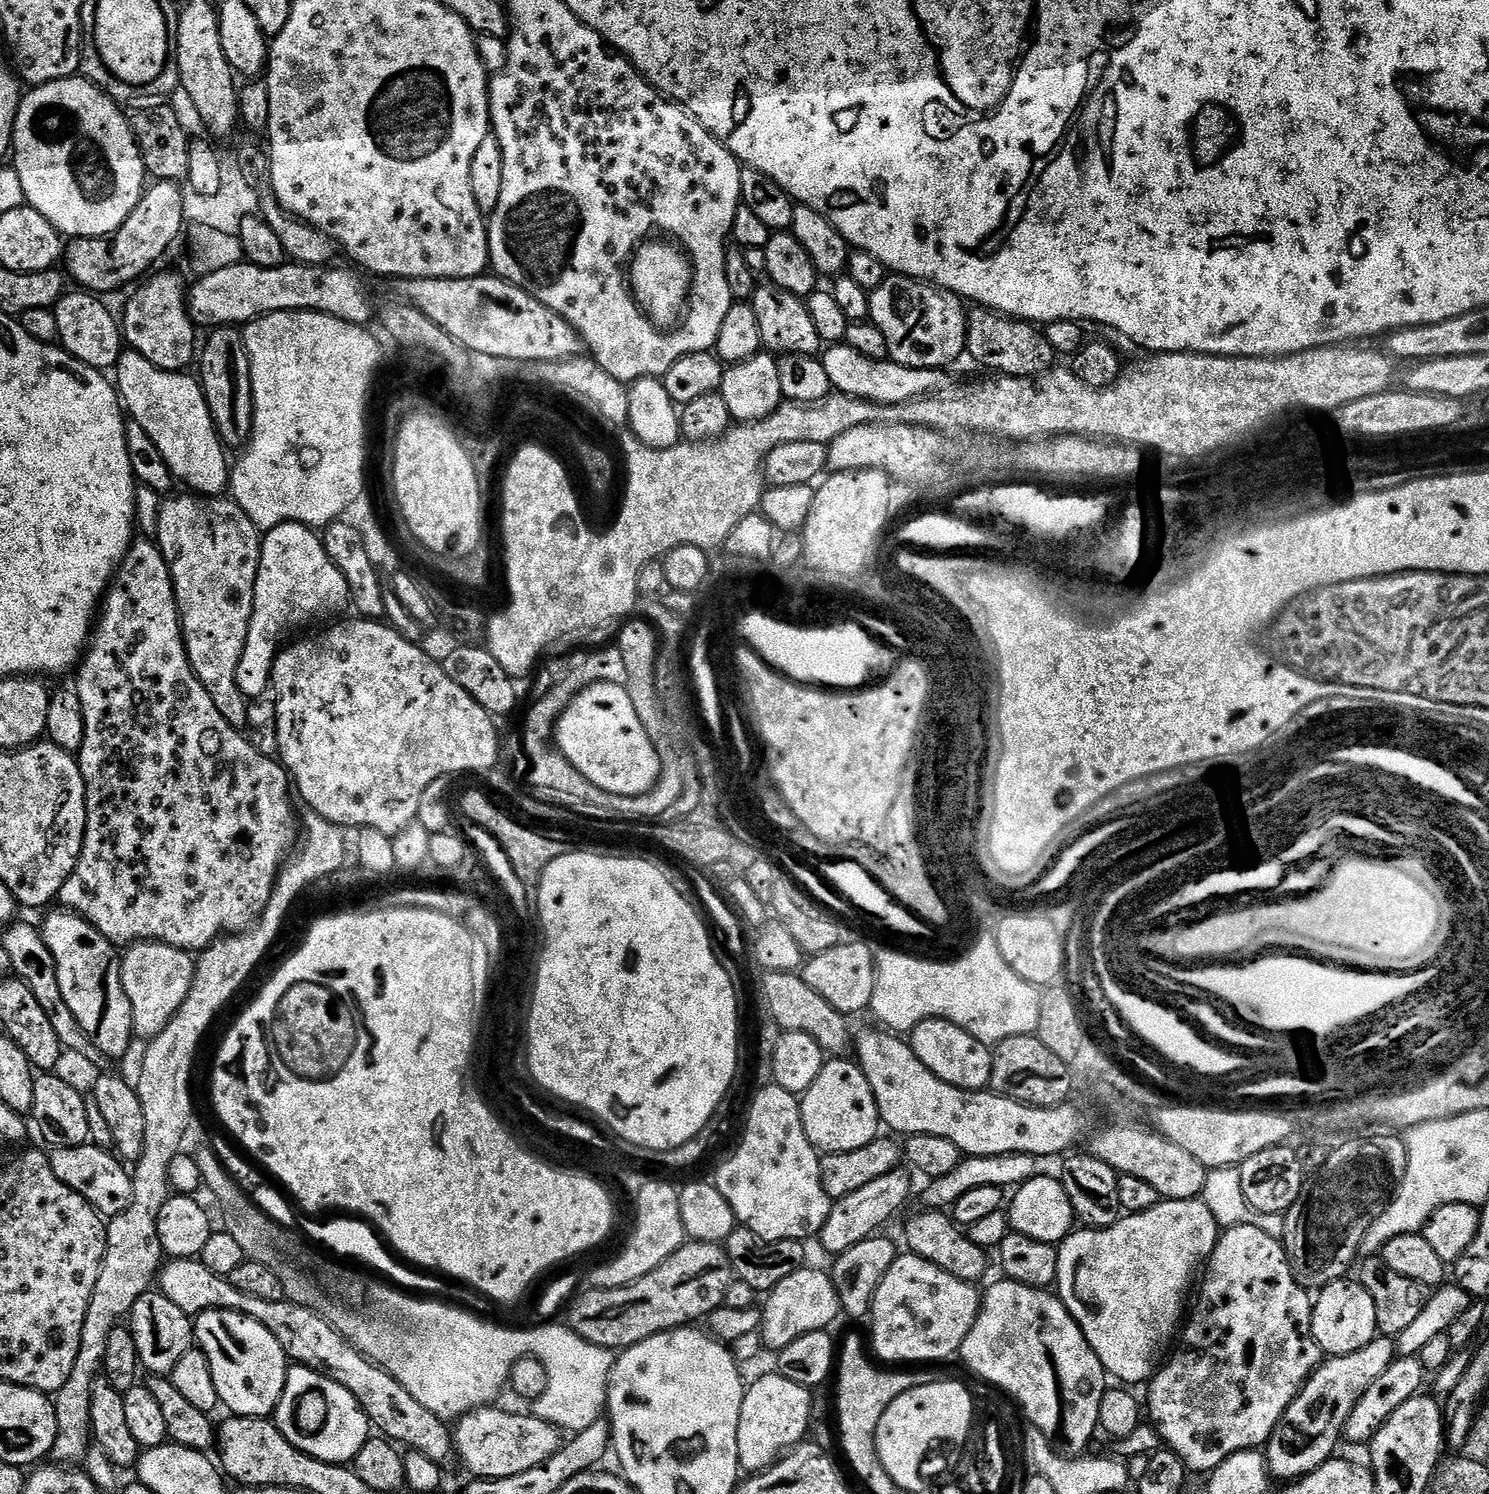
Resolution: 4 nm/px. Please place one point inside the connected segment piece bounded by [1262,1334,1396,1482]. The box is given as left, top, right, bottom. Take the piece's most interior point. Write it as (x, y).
(1304, 1438)

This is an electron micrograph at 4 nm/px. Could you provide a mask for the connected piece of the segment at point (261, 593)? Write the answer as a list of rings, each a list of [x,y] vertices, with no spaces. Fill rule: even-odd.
[[[288,521],[267,529],[260,545],[260,569],[254,586],[252,617],[248,637],[238,662],[238,690],[249,701],[269,691],[272,662],[280,639],[307,620],[328,616],[349,603],[346,578],[326,554],[323,539],[305,524]],[[277,643],[277,644],[276,644]]]

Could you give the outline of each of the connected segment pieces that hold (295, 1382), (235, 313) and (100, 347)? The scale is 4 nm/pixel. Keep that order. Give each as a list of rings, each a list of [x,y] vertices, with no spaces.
[[[289,1367],[274,1413],[276,1428],[292,1445],[322,1462],[347,1465],[370,1436],[370,1425],[360,1403],[338,1382],[314,1368]]]
[[[247,262],[226,266],[199,277],[186,296],[192,323],[203,328],[247,326],[271,312],[321,312],[361,326],[373,319],[374,304],[353,269],[332,268],[322,264],[286,262],[277,268],[263,268]]]
[[[68,290],[61,296],[54,311],[57,318],[59,347],[69,352],[75,360],[91,368],[115,369],[122,351],[122,324],[112,317],[112,312],[103,304],[99,295],[87,290]]]

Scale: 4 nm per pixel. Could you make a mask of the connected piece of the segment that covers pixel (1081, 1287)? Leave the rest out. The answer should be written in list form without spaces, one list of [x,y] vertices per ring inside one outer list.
[[[1195,1198],[1190,1200],[1170,1200],[1170,1199],[1161,1199],[1158,1203],[1154,1206],[1150,1206],[1149,1208],[1144,1208],[1140,1212],[1134,1212],[1131,1214],[1124,1214],[1117,1219],[1115,1224],[1111,1224],[1109,1228],[1093,1228],[1091,1226],[1085,1227],[1083,1229],[1085,1232],[1079,1232],[1079,1230],[1073,1231],[1070,1235],[1067,1236],[1064,1240],[1061,1240],[1058,1245],[1058,1251],[1056,1253],[1056,1282],[1055,1287],[1058,1289],[1058,1295],[1060,1297],[1060,1301],[1062,1301],[1065,1306],[1068,1307],[1068,1313],[1071,1314],[1072,1317],[1076,1320],[1076,1325],[1082,1330],[1082,1334],[1086,1338],[1086,1342],[1089,1346],[1094,1350],[1094,1354],[1100,1360],[1100,1367],[1103,1369],[1105,1373],[1108,1372],[1112,1376],[1117,1376],[1119,1383],[1124,1386],[1133,1386],[1132,1384],[1140,1384],[1143,1385],[1145,1381],[1149,1379],[1153,1375],[1154,1369],[1157,1367],[1158,1359],[1156,1360],[1156,1355],[1160,1352],[1160,1347],[1163,1346],[1164,1343],[1167,1342],[1168,1339],[1175,1337],[1177,1335],[1178,1329],[1181,1327],[1182,1324],[1182,1317],[1185,1315],[1186,1312],[1186,1304],[1184,1308],[1184,1295],[1188,1292],[1188,1287],[1192,1284],[1192,1275],[1197,1272],[1198,1269],[1207,1261],[1208,1257],[1211,1256],[1212,1250],[1216,1245],[1216,1241],[1218,1239],[1218,1225],[1216,1219],[1214,1218],[1214,1214],[1210,1214],[1210,1210],[1207,1206],[1204,1205],[1203,1199]]]

